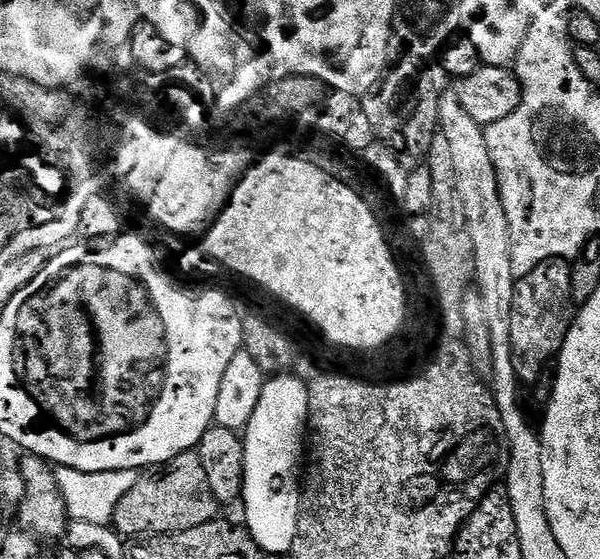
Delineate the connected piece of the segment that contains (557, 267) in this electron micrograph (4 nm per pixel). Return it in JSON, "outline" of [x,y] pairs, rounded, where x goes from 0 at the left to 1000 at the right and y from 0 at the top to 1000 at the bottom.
{"outline":[[[915,463],[887,488],[857,508],[853,531],[853,653],[872,687],[890,685],[910,648],[928,644],[940,610],[957,580],[960,544],[953,531],[953,488],[957,479],[948,463]]]}

